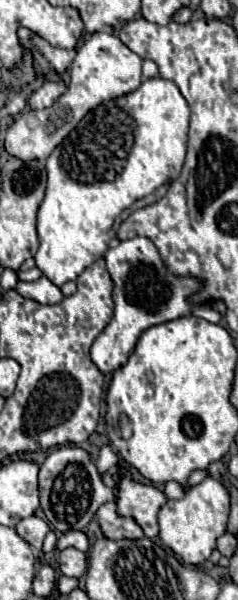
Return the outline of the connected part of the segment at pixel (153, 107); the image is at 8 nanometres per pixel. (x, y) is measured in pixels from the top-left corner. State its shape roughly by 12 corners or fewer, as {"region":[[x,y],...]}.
{"region":[[145,80],[47,158],[35,266],[55,286],[165,196],[187,100]]}

